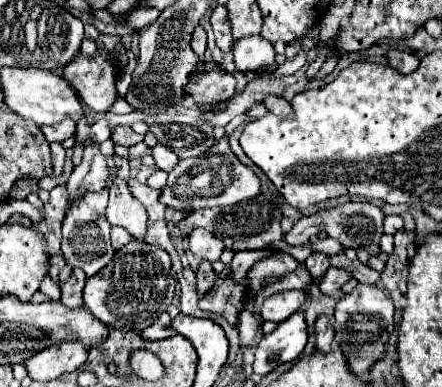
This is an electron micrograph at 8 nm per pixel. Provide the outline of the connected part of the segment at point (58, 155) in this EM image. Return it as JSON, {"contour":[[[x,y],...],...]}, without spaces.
{"contour":[[[59,142],[51,144],[51,160],[53,160],[53,172],[49,176],[57,178],[63,174],[63,164],[65,164],[65,150]]]}

